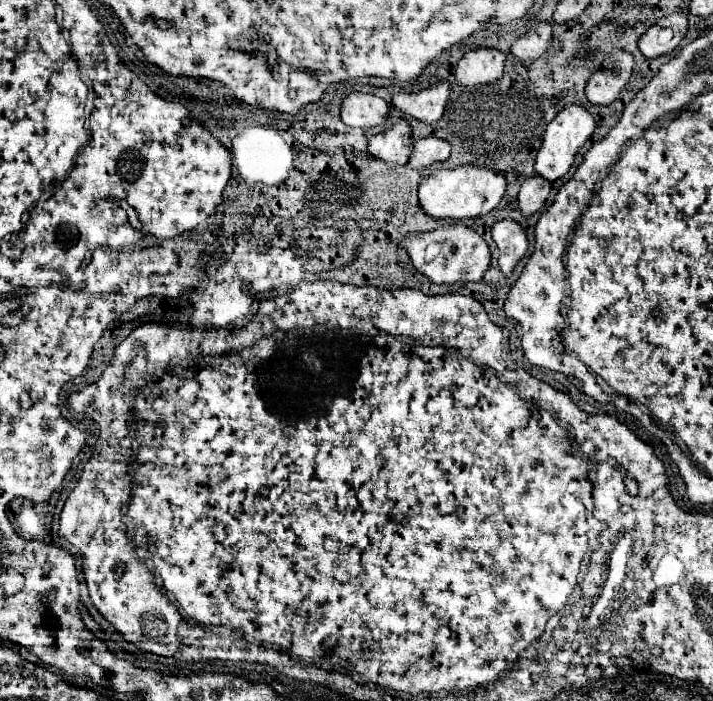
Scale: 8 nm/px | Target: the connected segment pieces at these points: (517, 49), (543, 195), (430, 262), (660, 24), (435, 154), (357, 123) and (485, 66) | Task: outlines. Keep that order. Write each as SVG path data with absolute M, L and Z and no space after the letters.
M539 21L531 31L517 37L511 45L511 53L519 59L537 59L547 49L547 43L551 39L551 25L547 21Z
M541 175L525 179L521 185L521 191L519 191L521 213L523 215L537 213L545 205L549 193L551 193L551 183L547 179L541 179Z
M443 225L433 231L421 231L421 235L405 235L401 247L411 257L411 263L427 275L437 285L451 285L451 283L467 283L467 281L481 281L485 271L491 263L491 249L487 241L471 227L465 225Z
M677 11L673 15L659 19L653 27L647 29L647 33L641 35L639 51L645 57L667 55L677 49L685 33L687 33L687 15Z
M423 137L413 143L413 153L409 157L409 167L413 169L423 169L431 163L445 161L451 155L451 147L445 139L437 137Z
M351 91L341 103L341 119L351 127L375 127L383 125L389 109L391 107L381 97Z
M487 47L467 51L455 69L457 83L467 87L495 83L503 75L503 63L505 63L503 51L487 49Z

